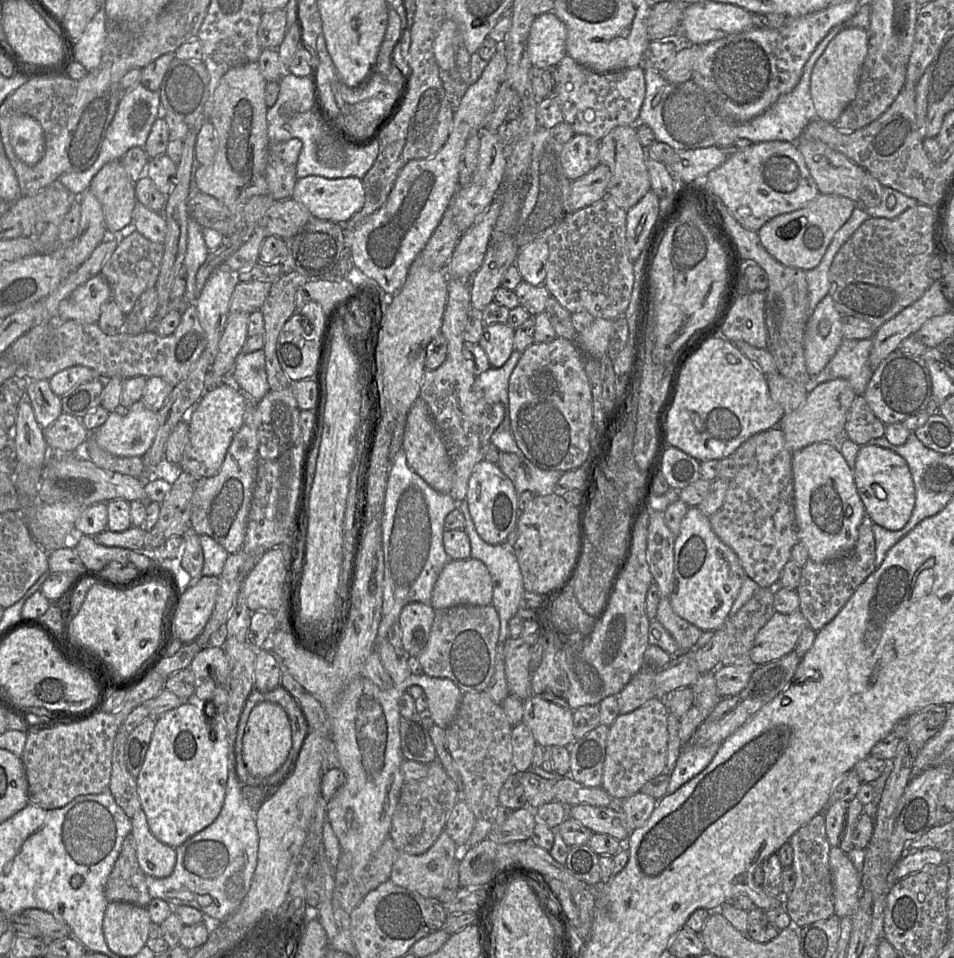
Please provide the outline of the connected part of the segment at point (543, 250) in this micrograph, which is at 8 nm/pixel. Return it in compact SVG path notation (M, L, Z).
M534 241L519 248L514 265L517 267L522 281L533 286L543 285L548 255L547 241Z

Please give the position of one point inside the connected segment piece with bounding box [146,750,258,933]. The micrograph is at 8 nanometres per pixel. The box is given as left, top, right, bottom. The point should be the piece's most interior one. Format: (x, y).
(214, 868)

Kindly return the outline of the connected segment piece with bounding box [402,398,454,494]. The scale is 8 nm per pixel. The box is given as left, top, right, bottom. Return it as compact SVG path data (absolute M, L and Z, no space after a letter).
M420 398L415 401L407 415L402 450L410 468L430 487L443 494L450 493L454 484L452 463L429 408Z

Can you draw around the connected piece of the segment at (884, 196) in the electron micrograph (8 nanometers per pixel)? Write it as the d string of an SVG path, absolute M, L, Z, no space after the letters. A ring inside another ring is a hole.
M882 186L882 192L880 197L880 203L875 207L865 207L860 199L854 202L855 206L860 208L863 212L870 217L879 217L893 219L899 216L908 208L914 207L919 202L911 197L908 197L897 190L894 190L887 186Z

